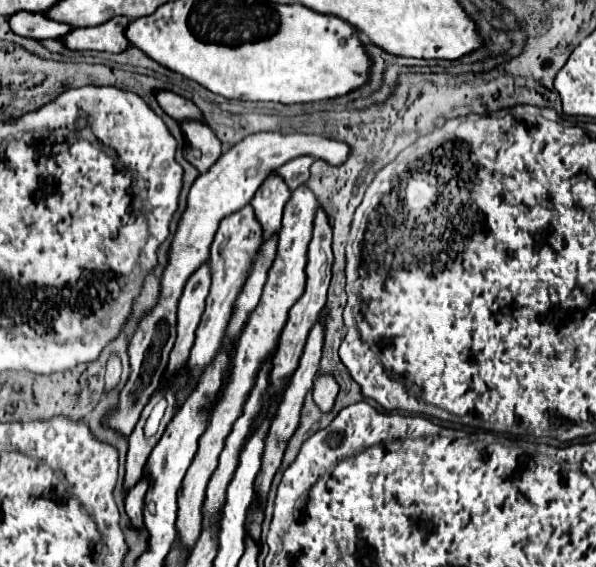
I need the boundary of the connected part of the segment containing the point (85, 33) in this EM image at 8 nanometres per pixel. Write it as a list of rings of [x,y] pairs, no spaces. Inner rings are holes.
[[[114,17],[98,27],[74,29],[66,39],[66,47],[70,49],[92,49],[92,51],[106,51],[106,53],[122,53],[130,47],[126,39],[126,27],[130,19]]]

